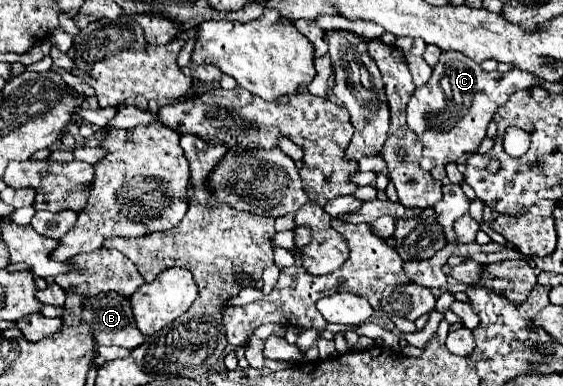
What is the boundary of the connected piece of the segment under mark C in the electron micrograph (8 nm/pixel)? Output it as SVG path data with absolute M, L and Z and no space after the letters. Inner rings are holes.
M444 51L432 69L430 81L414 91L406 109L408 127L420 137L424 145L420 167L430 171L438 165L444 167L454 163L466 153L476 153L482 139L486 137L488 123L498 113L498 107L502 107L512 97L512 93L516 93L516 87L530 85L536 85L536 81L526 71L512 69L508 73L488 73L470 57Z

